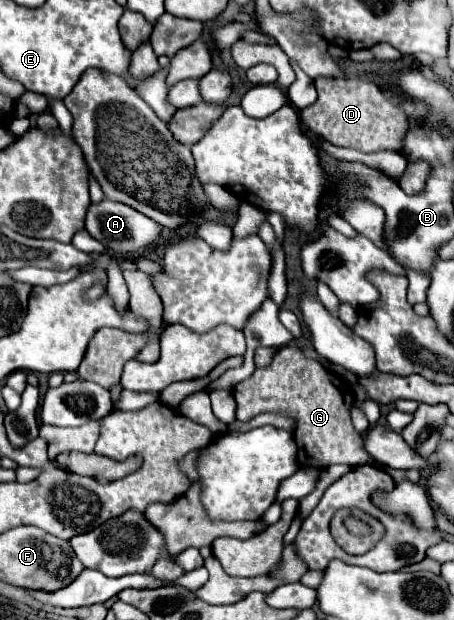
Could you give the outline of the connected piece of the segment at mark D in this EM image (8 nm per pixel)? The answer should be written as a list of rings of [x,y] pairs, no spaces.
[[[319,78],[315,80],[315,88],[317,88],[317,102],[313,106],[307,106],[299,112],[301,122],[317,132],[319,136],[323,136],[325,140],[329,140],[335,146],[347,146],[347,148],[355,148],[361,152],[381,152],[381,150],[393,150],[393,152],[401,152],[401,144],[405,140],[405,132],[409,130],[407,126],[407,116],[401,108],[397,108],[389,98],[385,98],[381,94],[381,90],[367,82],[367,80],[335,80],[335,78]]]

